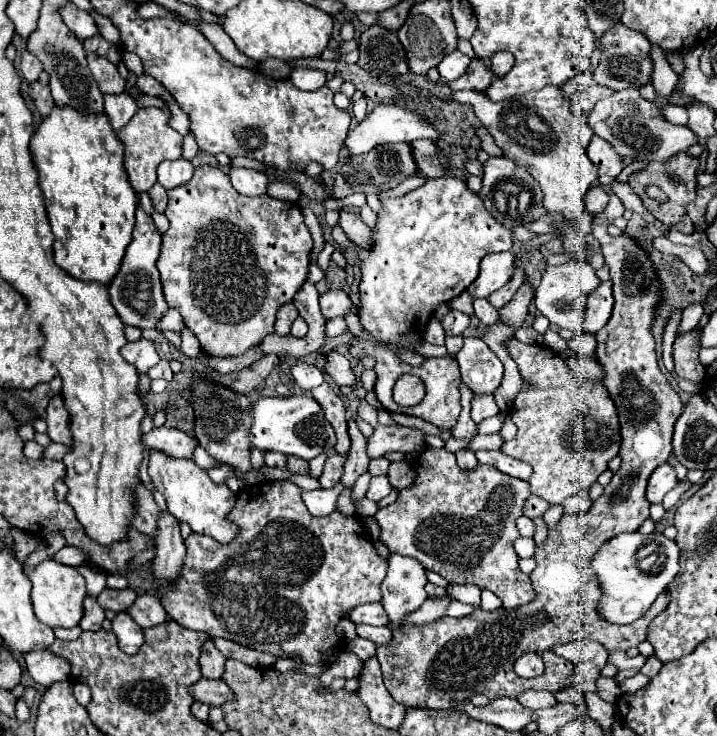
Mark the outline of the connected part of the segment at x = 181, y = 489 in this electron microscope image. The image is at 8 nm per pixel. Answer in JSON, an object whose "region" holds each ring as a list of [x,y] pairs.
{"region":[[[151,451],[149,477],[155,489],[165,497],[167,509],[179,517],[179,521],[189,523],[195,533],[209,535],[221,545],[231,543],[237,537],[239,525],[229,519],[229,513],[235,507],[235,493],[227,485],[215,485],[205,469],[197,467],[191,459],[173,459],[161,451]]]}

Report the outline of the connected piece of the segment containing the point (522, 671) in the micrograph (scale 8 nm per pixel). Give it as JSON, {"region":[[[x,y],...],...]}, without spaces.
{"region":[[[527,653],[515,661],[515,673],[519,677],[539,677],[543,673],[543,661],[537,653]]]}

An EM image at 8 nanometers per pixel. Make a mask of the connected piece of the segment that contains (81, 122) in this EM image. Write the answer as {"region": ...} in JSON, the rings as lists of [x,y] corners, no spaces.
{"region":[[[55,105],[53,111],[35,129],[29,151],[33,157],[33,167],[39,173],[39,187],[43,191],[45,211],[55,235],[55,263],[75,279],[99,281],[109,285],[121,265],[127,245],[131,243],[137,209],[137,193],[127,179],[123,163],[125,145],[111,129],[105,113],[99,113],[99,117],[87,117],[87,113],[75,113],[75,109],[59,109],[59,105]]]}

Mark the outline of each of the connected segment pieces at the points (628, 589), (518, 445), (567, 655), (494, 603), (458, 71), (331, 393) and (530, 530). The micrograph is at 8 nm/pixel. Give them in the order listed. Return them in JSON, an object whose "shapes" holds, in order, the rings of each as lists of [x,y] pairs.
{"shapes":[[[[619,533],[607,541],[593,557],[591,567],[599,577],[603,597],[599,601],[599,613],[619,625],[637,621],[647,613],[659,593],[667,591],[667,585],[679,573],[679,547],[663,533],[641,535],[641,533]]],[[[511,339],[507,341],[507,349],[511,359],[519,367],[523,381],[533,385],[519,391],[519,395],[513,401],[511,419],[517,425],[517,435],[513,441],[505,443],[501,451],[505,455],[531,463],[533,475],[529,477],[529,485],[533,495],[539,495],[553,505],[563,505],[563,501],[567,497],[577,495],[581,487],[591,489],[593,483],[597,483],[597,477],[607,469],[607,463],[619,453],[621,435],[619,435],[619,421],[617,421],[617,411],[613,407],[613,399],[609,397],[601,381],[577,377],[563,363],[563,359],[555,351],[547,349],[545,345],[527,345],[517,339]]],[[[571,641],[571,643],[559,643],[553,645],[551,651],[573,665],[579,665],[583,661],[591,661],[597,667],[603,667],[607,663],[607,651],[601,643],[595,641]]],[[[483,591],[481,593],[481,605],[479,605],[483,611],[495,611],[495,609],[501,609],[503,603],[499,601],[499,597],[495,597],[491,591]]],[[[453,51],[443,57],[443,61],[437,65],[437,69],[439,69],[439,75],[443,81],[455,81],[467,71],[467,65],[471,65],[471,59],[467,55],[463,55],[461,51]]],[[[321,383],[319,387],[309,391],[311,397],[323,407],[325,419],[333,425],[335,429],[335,437],[337,437],[337,445],[335,445],[335,453],[339,455],[347,455],[349,453],[349,435],[347,435],[347,419],[345,419],[345,405],[341,401],[341,397],[335,393],[335,389],[329,383]]],[[[525,515],[517,519],[517,529],[519,529],[521,537],[533,537],[535,535],[535,523]]]]}

